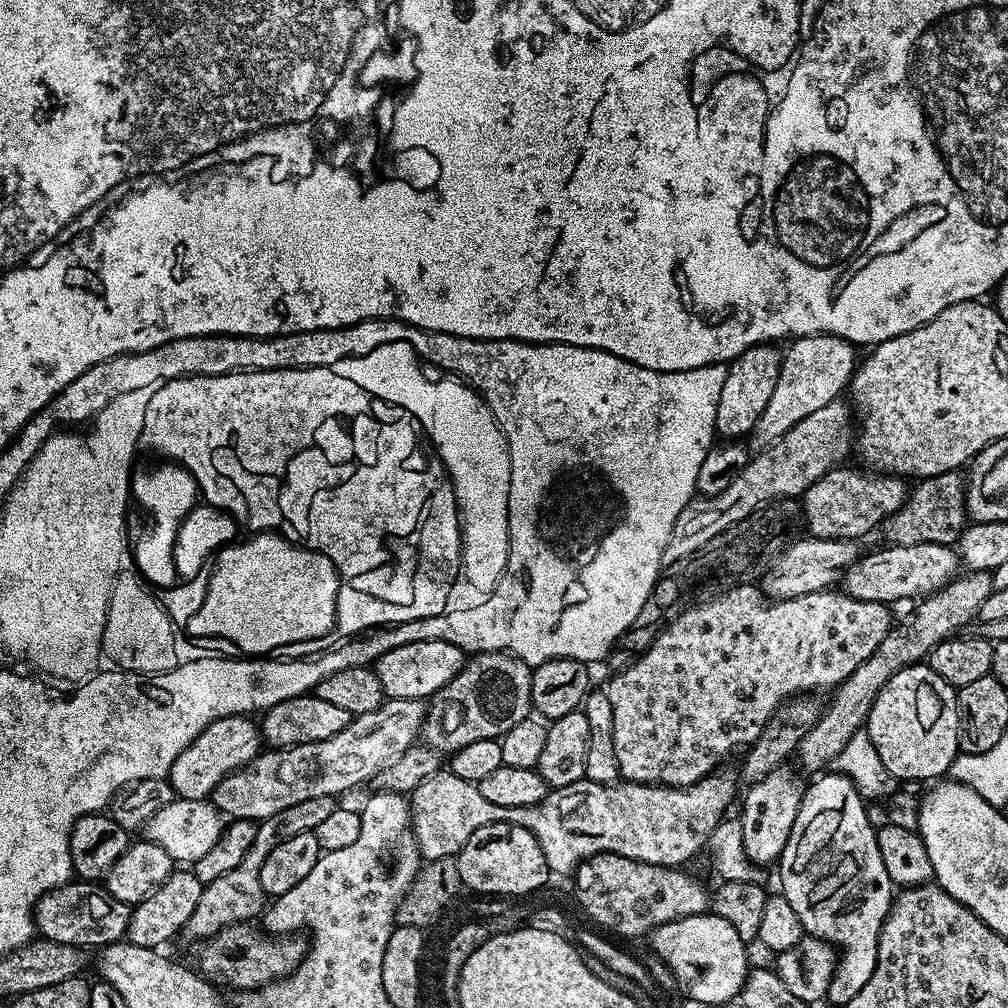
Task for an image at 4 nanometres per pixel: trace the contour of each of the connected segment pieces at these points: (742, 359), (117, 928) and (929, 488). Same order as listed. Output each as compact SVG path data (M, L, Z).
M775 343L756 344L746 350L738 358L728 364L728 373L722 382L722 394L718 398L716 411L716 435L728 442L736 442L744 435L755 433L758 418L762 418L762 410L766 410L766 402L770 402L770 394L774 394L774 386L778 386L778 374L782 352Z
M69 882L36 900L34 928L43 939L96 950L105 944L123 941L127 937L131 917L129 904L118 902L118 898L99 883Z
M959 471L943 472L937 476L926 476L919 481L917 488L913 487L903 506L894 514L890 514L882 525L882 533L889 545L918 546L919 544L947 544L955 545L959 541L969 519L967 508L964 507L964 490L966 480Z

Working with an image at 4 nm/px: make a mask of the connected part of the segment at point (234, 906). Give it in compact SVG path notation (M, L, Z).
M331 796L306 798L306 802L298 802L298 806L286 806L286 810L274 814L268 820L259 821L254 843L251 844L250 850L246 850L246 858L242 858L242 862L234 866L230 874L222 874L222 878L214 878L214 882L204 885L202 898L198 898L198 906L188 923L187 935L207 938L220 932L228 924L248 922L259 917L266 907L266 897L260 881L260 867L262 862L266 862L266 854L270 854L276 844L294 838L294 834L315 830L318 822L327 818L336 807L337 801Z

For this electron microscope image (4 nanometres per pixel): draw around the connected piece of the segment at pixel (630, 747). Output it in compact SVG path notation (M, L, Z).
M737 584L735 588L721 591L711 598L704 598L701 604L693 603L679 616L667 621L656 639L639 653L627 668L619 669L613 675L616 677L606 685L610 710L614 710L614 751L618 754L621 777L634 784L663 784L665 788L688 788L702 778L712 775L723 765L720 763L727 756L752 747L752 743L762 734L766 722L770 722L772 715L780 709L785 700L801 694L819 693L819 688L835 689L847 676L854 674L854 670L858 670L858 666L862 666L866 658L870 658L870 654L878 650L878 642L882 642L882 638L886 638L888 631L894 627L894 619L892 620L888 612L891 611L887 604L859 600L843 590L825 590L789 600L769 602L763 591L752 584Z

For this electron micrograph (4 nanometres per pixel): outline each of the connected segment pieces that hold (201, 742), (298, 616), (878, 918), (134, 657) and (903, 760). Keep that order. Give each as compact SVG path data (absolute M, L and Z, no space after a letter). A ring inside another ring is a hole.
M251 715L218 718L210 722L202 734L195 736L178 758L174 758L174 766L170 766L166 779L179 799L208 800L222 778L245 768L261 751L262 733L259 723Z
M280 532L280 544L276 548L264 548L264 552L252 552L252 548L248 552L244 548L220 548L212 568L220 576L216 580L208 576L205 580L198 616L183 629L193 637L217 636L236 642L244 654L272 654L287 649L284 648L287 644L320 640L332 627L337 627L335 604L342 584L324 588L324 576L316 572L320 568L316 548L312 548L312 560L308 560L308 544L292 544L284 532ZM288 548L296 548L296 552L288 552Z
M821 775L816 778L821 780L805 787L798 818L794 818L794 830L790 830L790 838L778 861L779 891L787 895L790 906L794 906L794 914L798 914L809 937L825 940L838 949L834 978L830 978L826 1000L827 1003L847 1006L854 994L858 994L858 990L870 982L870 974L874 974L879 932L893 904L894 885L890 874L886 874L886 866L878 850L876 828L864 809L865 799L860 796L859 790L848 776L829 775Z
M136 578L118 580L115 587L112 588L111 602L108 604L107 622L101 644L103 655L106 658L108 656L115 663L113 665L121 671L146 673L149 676L168 673L174 669L176 626L165 609L157 602L157 599L138 583L140 582L137 582Z
M927 663L911 664L909 668L898 670L882 686L882 690L872 703L872 709L866 721L866 731L874 750L878 752L886 770L896 777L897 781L928 780L935 781L947 773L948 767L956 761L960 752L960 719L956 705L957 689L947 684Z

